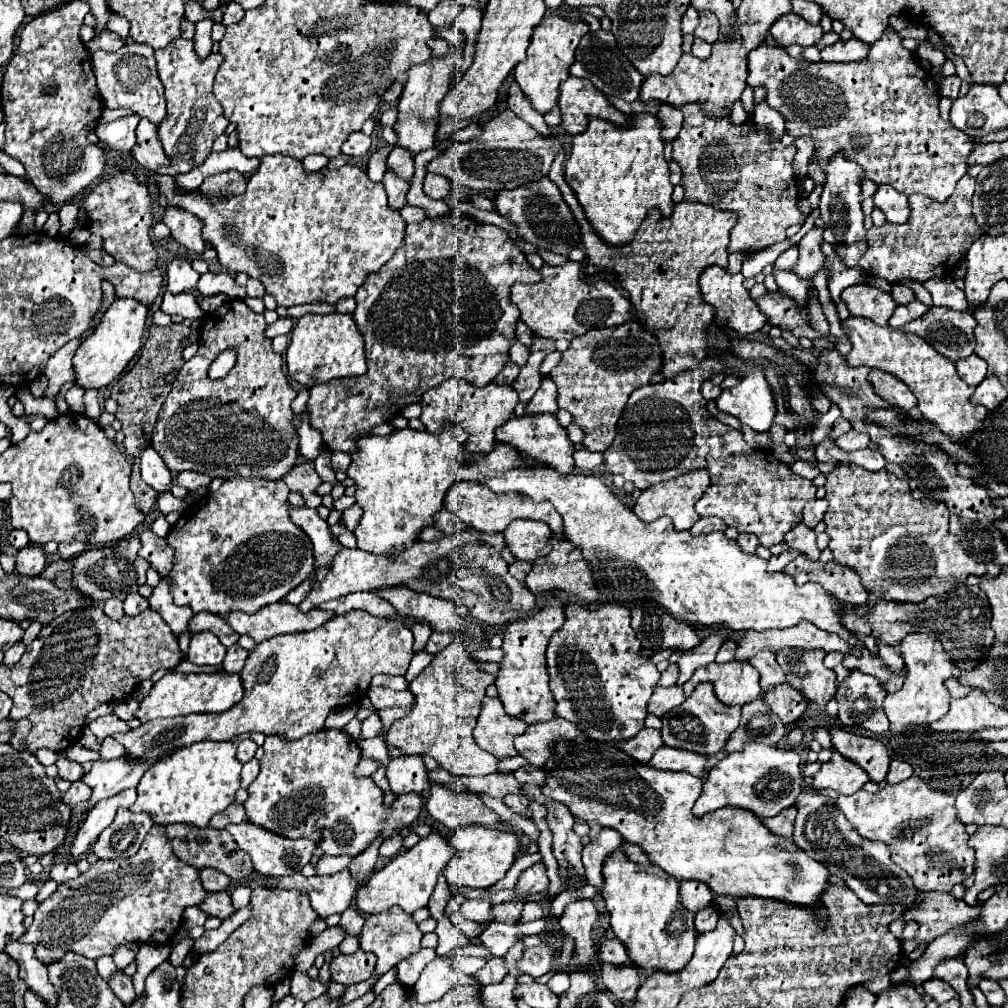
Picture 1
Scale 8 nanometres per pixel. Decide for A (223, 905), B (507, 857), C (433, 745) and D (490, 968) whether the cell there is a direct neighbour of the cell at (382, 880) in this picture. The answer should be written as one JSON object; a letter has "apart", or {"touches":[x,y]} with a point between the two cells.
{"A":"apart","B":{"touches":[450,856]},"C":"apart","D":"apart"}

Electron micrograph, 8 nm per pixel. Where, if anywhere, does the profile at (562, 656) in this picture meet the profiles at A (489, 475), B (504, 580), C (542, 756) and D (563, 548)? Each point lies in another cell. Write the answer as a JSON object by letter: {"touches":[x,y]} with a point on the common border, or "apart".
{"A":{"touches":[616,602]},"B":"apart","C":{"touches":[571,722]},"D":{"touches":[592,604]}}

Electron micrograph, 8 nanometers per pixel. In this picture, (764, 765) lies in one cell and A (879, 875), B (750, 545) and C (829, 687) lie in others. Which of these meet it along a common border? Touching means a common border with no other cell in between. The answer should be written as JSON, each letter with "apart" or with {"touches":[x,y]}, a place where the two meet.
{"A":{"touches":[797,797]},"B":"apart","C":"apart"}

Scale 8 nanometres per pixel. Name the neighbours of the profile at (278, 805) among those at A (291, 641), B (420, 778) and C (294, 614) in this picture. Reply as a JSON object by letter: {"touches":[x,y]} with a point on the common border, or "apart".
{"A":{"touches":[296,738]},"B":{"touches":[410,792]},"C":"apart"}

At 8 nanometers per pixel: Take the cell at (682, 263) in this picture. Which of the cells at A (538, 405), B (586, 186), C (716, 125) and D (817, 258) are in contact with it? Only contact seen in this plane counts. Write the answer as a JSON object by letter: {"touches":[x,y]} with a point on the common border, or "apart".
{"A":"apart","B":{"touches":[636,230]},"C":{"touches":[719,208]},"D":"apart"}

